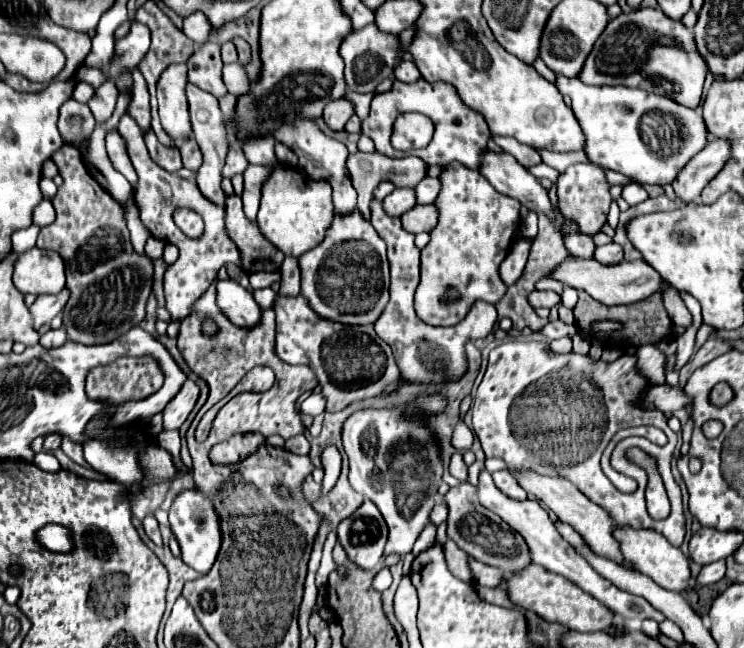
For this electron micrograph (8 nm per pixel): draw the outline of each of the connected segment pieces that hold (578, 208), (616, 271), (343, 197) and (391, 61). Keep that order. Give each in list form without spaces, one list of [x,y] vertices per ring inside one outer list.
[[[577,164],[569,166],[557,180],[557,206],[559,212],[563,214],[565,220],[571,220],[577,224],[579,232],[585,236],[595,236],[601,226],[607,222],[609,214],[609,204],[611,204],[611,194],[609,194],[609,182],[605,180],[605,174],[597,166],[589,164]]]
[[[569,258],[561,262],[557,268],[549,272],[549,278],[559,280],[575,290],[585,290],[589,292],[595,300],[601,304],[613,306],[613,304],[631,304],[637,302],[639,298],[647,298],[653,292],[661,290],[661,276],[645,262],[645,260],[635,260],[635,262],[619,262],[613,266],[605,266],[597,260],[579,260],[579,258]]]
[[[299,120],[299,124],[295,124],[295,128],[279,128],[279,132],[275,132],[275,138],[279,142],[283,142],[285,146],[289,146],[297,156],[299,156],[299,168],[305,170],[313,180],[327,180],[333,188],[333,204],[335,210],[339,214],[351,214],[355,210],[357,204],[357,192],[351,186],[351,180],[345,176],[345,160],[347,160],[347,148],[343,142],[335,140],[335,138],[327,138],[319,126],[315,126],[309,120]]]
[[[369,24],[367,28],[361,28],[359,32],[351,32],[349,36],[345,36],[339,54],[345,62],[345,82],[349,90],[355,92],[373,92],[377,88],[379,82],[383,82],[385,78],[393,78],[393,66],[395,66],[395,58],[403,56],[405,50],[399,54],[399,40],[397,36],[379,32],[375,28],[375,24]]]

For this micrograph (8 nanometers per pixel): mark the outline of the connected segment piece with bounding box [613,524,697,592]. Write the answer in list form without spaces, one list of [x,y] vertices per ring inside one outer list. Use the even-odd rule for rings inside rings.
[[[617,524],[613,536],[619,542],[623,558],[641,574],[651,576],[653,582],[657,582],[661,588],[675,590],[675,592],[681,592],[689,586],[697,588],[697,584],[695,584],[695,580],[691,578],[691,572],[689,572],[689,560],[685,558],[685,554],[679,548],[671,546],[663,534],[649,530],[649,528],[631,528],[631,526]]]

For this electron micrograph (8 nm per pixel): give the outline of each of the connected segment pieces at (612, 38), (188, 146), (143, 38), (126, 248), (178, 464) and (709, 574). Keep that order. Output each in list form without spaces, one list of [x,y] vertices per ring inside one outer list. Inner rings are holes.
[[[639,8],[609,20],[607,28],[589,52],[577,78],[595,86],[629,86],[667,96],[683,106],[699,104],[705,82],[705,60],[695,52],[691,30],[667,18],[659,8]]]
[[[187,138],[187,140],[179,140],[177,144],[179,144],[179,150],[181,150],[183,168],[197,172],[199,166],[201,166],[201,152],[199,152],[199,146],[195,144],[195,140]]]
[[[133,22],[129,34],[115,44],[115,58],[111,58],[111,66],[105,72],[107,78],[119,74],[123,68],[133,70],[149,50],[149,28],[141,22]]]
[[[63,146],[53,154],[53,162],[59,168],[63,184],[59,186],[55,198],[51,200],[57,212],[53,224],[41,228],[37,246],[55,250],[67,262],[67,288],[71,290],[71,298],[63,312],[63,324],[67,328],[67,336],[75,340],[75,328],[133,328],[145,318],[145,302],[151,294],[153,280],[153,264],[151,258],[139,256],[133,252],[127,232],[125,208],[115,202],[109,192],[95,184],[95,178],[87,168],[81,168],[79,150],[73,146]]]
[[[178,429],[174,430],[162,430],[158,435],[158,444],[166,450],[171,450],[173,456],[173,462],[175,462],[175,468],[177,471],[186,470],[185,465],[180,458],[181,450],[181,438]]]
[[[719,560],[719,562],[711,562],[707,566],[701,568],[699,576],[697,576],[697,584],[699,586],[707,586],[707,584],[715,584],[723,578],[725,574],[725,560]]]

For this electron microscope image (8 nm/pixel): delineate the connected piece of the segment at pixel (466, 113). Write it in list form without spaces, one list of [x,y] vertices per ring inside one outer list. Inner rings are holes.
[[[419,78],[417,82],[401,82],[393,80],[393,88],[381,94],[375,94],[371,102],[369,116],[361,122],[361,132],[369,136],[375,142],[375,148],[391,158],[403,158],[403,156],[417,156],[421,158],[427,166],[433,164],[445,164],[445,162],[461,162],[467,168],[477,168],[479,166],[479,152],[487,148],[487,140],[491,138],[489,128],[479,112],[469,108],[457,94],[457,90],[447,84],[447,82],[427,82],[425,78]],[[401,112],[421,112],[429,116],[435,124],[435,136],[425,146],[423,150],[409,150],[409,152],[399,152],[391,146],[389,136],[391,136],[391,126]]]

